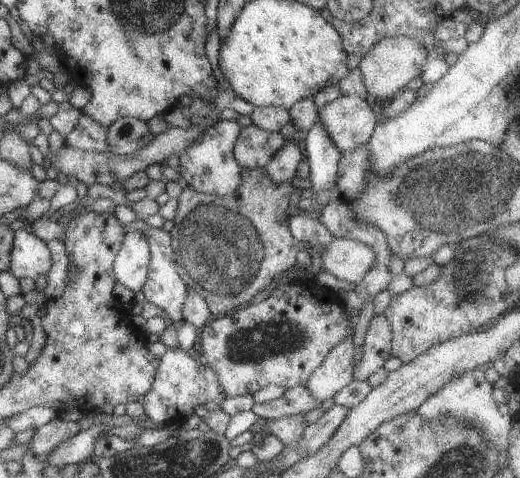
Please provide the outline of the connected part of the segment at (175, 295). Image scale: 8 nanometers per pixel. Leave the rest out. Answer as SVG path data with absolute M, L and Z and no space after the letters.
M151 228L144 235L146 235L149 243L151 258L149 261L149 274L141 291L143 291L148 301L163 309L168 319L178 325L184 321L183 305L188 287L178 273L177 255L171 244L171 232L167 232L164 228Z

